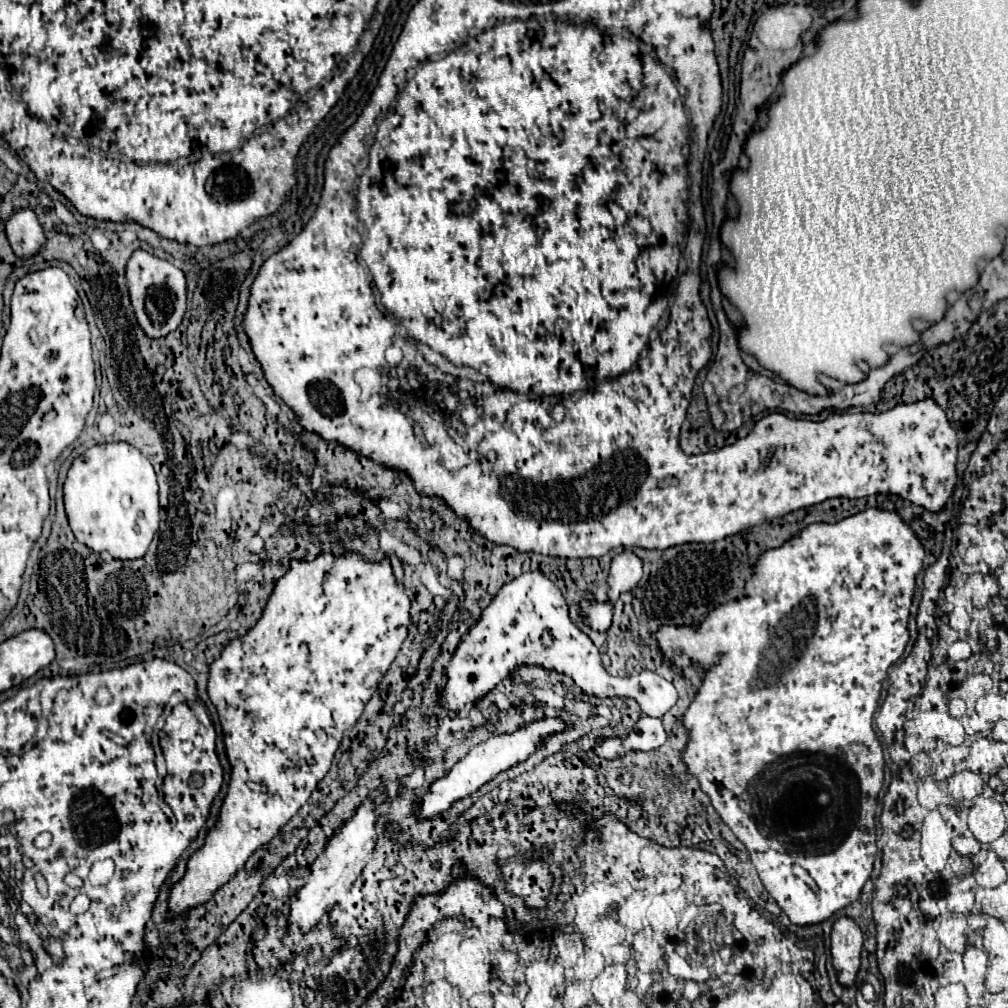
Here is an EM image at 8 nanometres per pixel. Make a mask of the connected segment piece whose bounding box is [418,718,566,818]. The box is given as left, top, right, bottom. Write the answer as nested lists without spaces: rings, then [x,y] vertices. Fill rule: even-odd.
[[[544,718],[540,722],[532,722],[520,730],[516,730],[514,734],[502,734],[502,736],[492,736],[490,740],[474,746],[450,772],[448,776],[436,780],[430,788],[430,792],[422,798],[420,802],[420,818],[432,818],[434,814],[438,812],[444,812],[448,810],[456,800],[464,798],[464,796],[470,796],[474,794],[476,790],[480,790],[482,784],[486,784],[488,780],[492,780],[496,774],[500,774],[502,770],[526,760],[538,746],[540,746],[540,740],[544,736],[550,736],[554,732],[560,732],[564,730],[564,722],[560,718]]]

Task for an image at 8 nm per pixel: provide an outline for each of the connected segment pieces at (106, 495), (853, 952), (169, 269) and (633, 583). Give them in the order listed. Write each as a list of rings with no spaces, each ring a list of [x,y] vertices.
[[[112,442],[112,444],[98,444],[78,456],[66,476],[64,482],[64,506],[70,528],[78,542],[86,544],[94,552],[110,552],[114,558],[120,560],[134,560],[144,556],[148,550],[156,530],[158,530],[158,484],[156,474],[150,460],[132,444],[128,442]]]
[[[840,916],[832,926],[832,966],[838,974],[842,986],[852,986],[860,968],[860,952],[862,952],[862,930],[860,926],[848,918]]]
[[[136,250],[126,264],[126,284],[136,320],[148,338],[168,336],[180,326],[186,312],[186,278],[180,268],[150,252]]]
[[[624,550],[622,554],[614,556],[610,564],[608,574],[608,597],[607,602],[615,602],[622,592],[630,592],[638,586],[642,578],[642,558],[638,558],[634,552]]]

